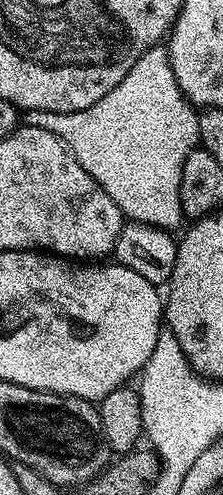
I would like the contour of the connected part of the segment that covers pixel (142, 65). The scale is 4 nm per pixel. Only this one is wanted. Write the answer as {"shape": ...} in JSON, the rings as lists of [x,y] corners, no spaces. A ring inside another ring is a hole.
{"shape":[[[158,45],[143,53],[131,65],[131,73],[107,97],[99,97],[91,109],[75,113],[31,111],[27,123],[30,127],[47,129],[47,133],[55,133],[55,137],[65,142],[75,161],[119,205],[126,220],[174,229],[183,223],[179,201],[183,161],[187,161],[201,137],[197,116],[193,104],[175,81],[168,50]]]}

